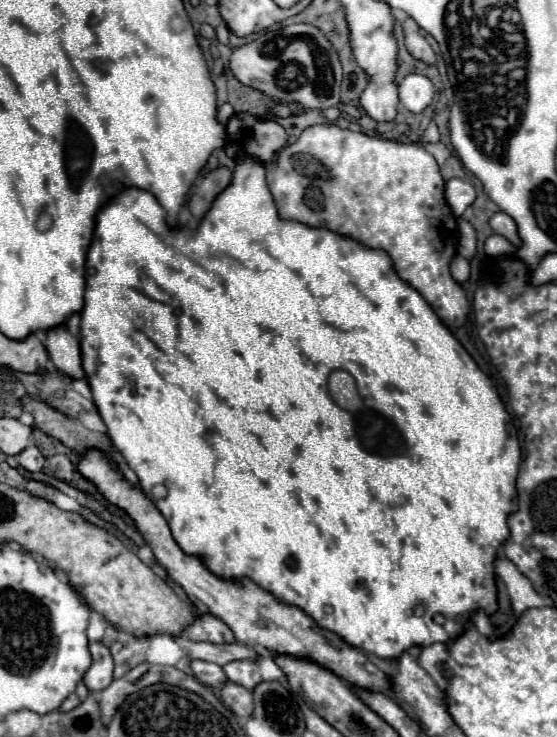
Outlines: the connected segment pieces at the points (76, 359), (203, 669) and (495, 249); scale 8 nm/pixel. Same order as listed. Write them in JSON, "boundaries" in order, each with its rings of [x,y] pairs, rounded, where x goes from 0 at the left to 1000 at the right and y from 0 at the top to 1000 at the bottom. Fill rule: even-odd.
{"boundaries":[[[[102,441],[95,446],[84,446],[81,471],[92,493],[106,503],[113,503],[124,512],[153,512],[153,506],[145,503],[142,463],[127,455],[120,441]]],[[[346,894],[346,897],[343,897],[343,908],[346,908],[350,919],[354,919],[361,927],[375,929],[375,932],[393,932],[393,929],[400,929],[400,927],[408,924],[408,919],[404,919],[404,913],[393,908],[393,902],[375,900],[375,897]]],[[[878,319],[871,324],[871,343],[874,343],[874,349],[899,349],[899,346],[914,346],[921,341],[925,341],[921,332],[899,319]]]]}

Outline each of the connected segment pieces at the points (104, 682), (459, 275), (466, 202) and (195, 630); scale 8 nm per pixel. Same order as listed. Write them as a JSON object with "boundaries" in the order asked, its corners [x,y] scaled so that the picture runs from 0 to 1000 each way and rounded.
{"boundaries":[[[[163,872],[160,883],[167,891],[167,902],[153,913],[149,927],[160,938],[181,938],[203,924],[203,891],[196,878],[185,872]]],[[[817,346],[813,354],[810,354],[810,373],[813,379],[820,379],[820,384],[831,384],[838,381],[842,376],[842,354],[828,346]]],[[[806,243],[799,248],[799,271],[817,294],[828,294],[853,270],[855,259],[846,248],[831,243]]],[[[361,832],[346,848],[339,848],[329,856],[329,864],[343,867],[343,870],[375,870],[375,872],[418,872],[422,864],[411,856],[411,851],[372,832]]]]}

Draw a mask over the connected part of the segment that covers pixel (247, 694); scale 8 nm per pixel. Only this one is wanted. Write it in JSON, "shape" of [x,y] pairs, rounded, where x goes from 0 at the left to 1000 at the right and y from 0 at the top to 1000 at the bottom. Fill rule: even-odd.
{"shape":[[[408,924],[393,938],[390,938],[393,948],[433,976],[451,973],[454,967],[454,943],[451,938],[443,938],[433,929],[422,929],[415,924]]]}

